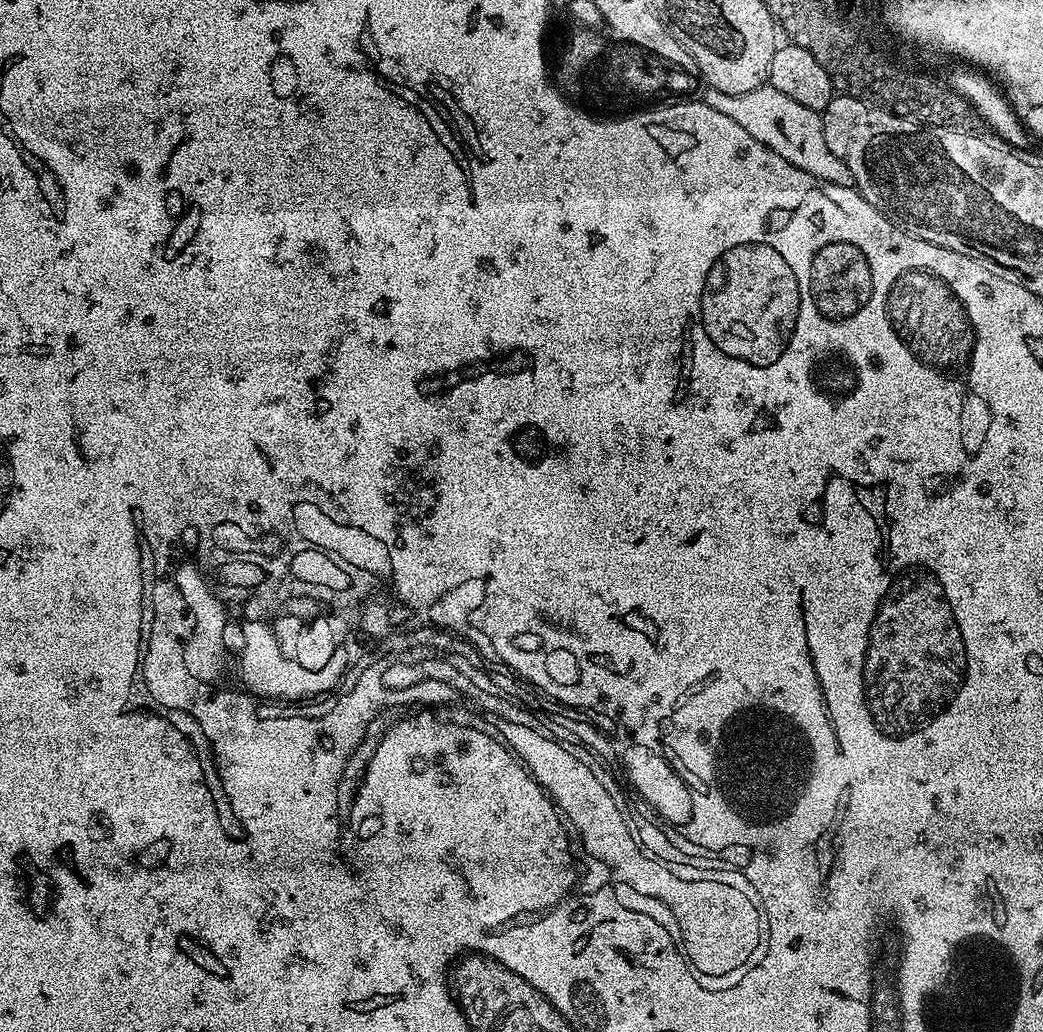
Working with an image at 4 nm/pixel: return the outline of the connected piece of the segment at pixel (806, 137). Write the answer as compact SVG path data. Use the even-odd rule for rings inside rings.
M771 86L750 90L750 94L722 94L722 90L710 87L705 87L703 91L703 103L718 110L718 114L726 114L726 118L738 122L738 126L742 126L742 130L746 130L750 138L758 138L762 146L774 150L774 154L786 158L786 162L798 166L798 170L806 170L806 174L814 174L831 184L853 187L852 175L846 162L842 162L842 158L838 158L830 150L830 146L826 146L824 118L821 113L806 106L798 106L794 98L786 98L782 90Z

